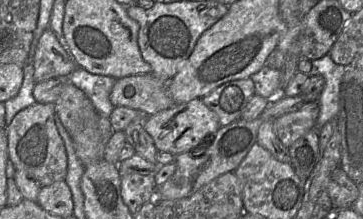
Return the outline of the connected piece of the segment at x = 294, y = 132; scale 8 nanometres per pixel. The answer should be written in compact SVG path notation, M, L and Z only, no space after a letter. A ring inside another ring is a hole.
M316 101L307 102L298 110L285 113L273 120L273 129L282 144L289 148L309 130L317 128L318 115L319 104Z

